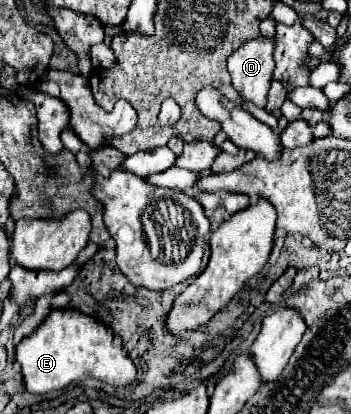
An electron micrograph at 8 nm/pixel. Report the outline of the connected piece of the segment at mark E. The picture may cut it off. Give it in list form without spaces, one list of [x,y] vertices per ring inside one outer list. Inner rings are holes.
[[[51,309],[47,317],[41,321],[41,325],[31,335],[23,337],[21,343],[17,343],[17,363],[21,365],[23,381],[29,393],[59,391],[71,381],[81,381],[81,379],[99,379],[115,387],[127,387],[135,381],[135,373],[137,373],[129,355],[121,347],[113,345],[113,333],[93,315],[85,315],[75,309]]]

